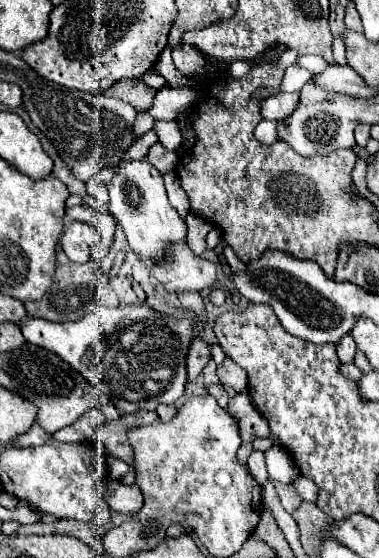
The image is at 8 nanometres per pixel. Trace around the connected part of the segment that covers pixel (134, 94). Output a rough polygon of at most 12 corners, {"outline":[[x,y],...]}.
{"outline":[[124,78],[104,90],[144,112],[156,90],[138,78]]}

